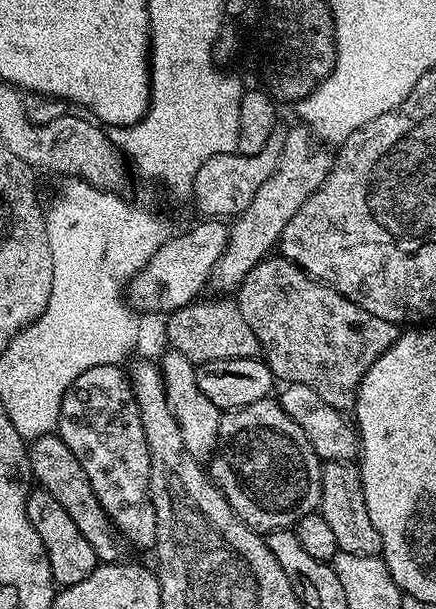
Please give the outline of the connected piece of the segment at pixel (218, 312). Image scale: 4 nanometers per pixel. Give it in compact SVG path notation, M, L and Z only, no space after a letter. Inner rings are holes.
M193 300L166 318L167 341L171 344L168 346L174 352L185 355L185 359L194 361L196 366L225 359L258 358L261 350L257 343L257 335L253 335L249 323L245 323L245 315L241 315L238 300L203 300Z

